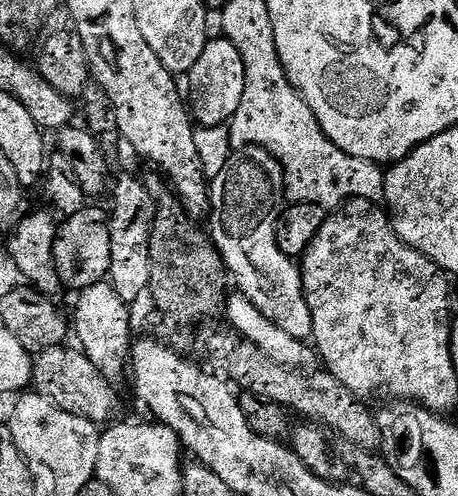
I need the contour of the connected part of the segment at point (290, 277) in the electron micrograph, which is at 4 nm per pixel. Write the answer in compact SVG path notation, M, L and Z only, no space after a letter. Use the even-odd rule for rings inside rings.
M242 146L234 149L232 153L233 155L226 160L225 167L214 178L212 175L209 182L208 233L217 245L221 259L225 261L225 269L232 285L234 282L237 285L234 287L240 293L245 294L247 300L251 300L251 304L255 304L255 308L259 308L259 312L263 312L263 316L267 316L267 320L271 320L271 324L275 324L290 336L306 340L312 339L313 321L311 320L311 308L307 304L307 296L303 288L301 267L294 259L288 258L277 243L277 219L279 217L277 198L279 200L285 198L283 168L279 164L279 160L275 160L275 156L271 156L271 152L258 146Z

